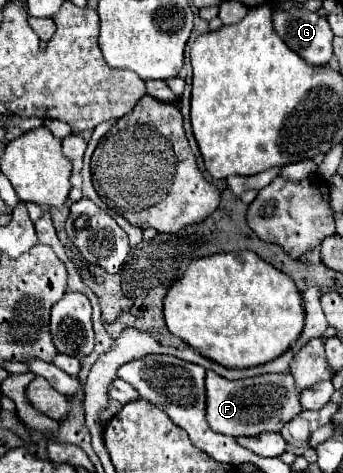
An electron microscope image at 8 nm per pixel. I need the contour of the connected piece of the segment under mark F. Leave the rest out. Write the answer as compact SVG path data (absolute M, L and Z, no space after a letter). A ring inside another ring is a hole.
M206 370L206 420L214 432L226 436L256 436L260 432L280 432L286 422L290 422L302 408L298 404L300 392L294 388L294 378L290 374L262 374L244 380L226 380L212 370Z

